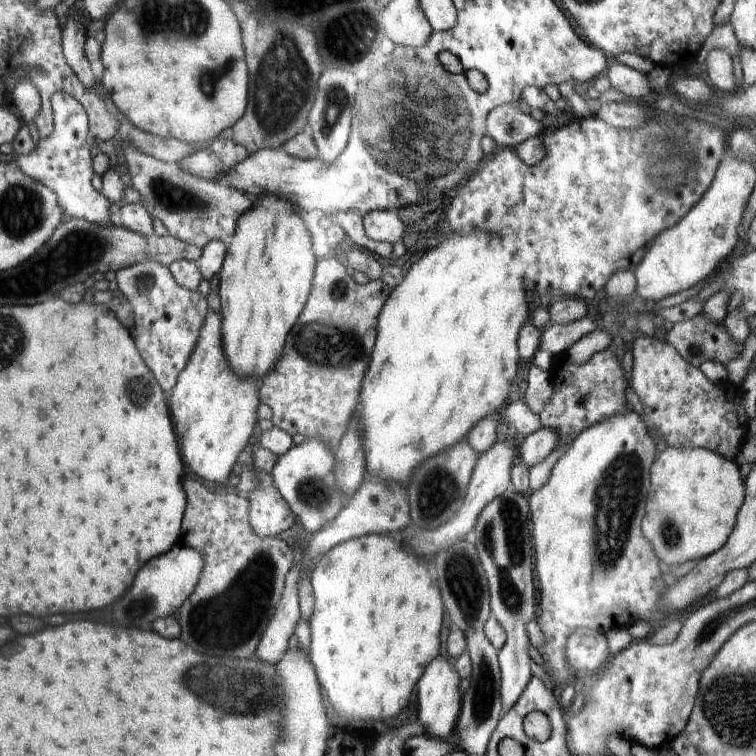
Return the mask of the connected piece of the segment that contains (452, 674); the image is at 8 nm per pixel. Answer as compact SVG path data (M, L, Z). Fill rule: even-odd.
M438 654L426 666L416 686L418 694L418 719L424 728L424 736L446 740L454 734L454 728L460 715L463 692L460 690L460 674L450 656Z

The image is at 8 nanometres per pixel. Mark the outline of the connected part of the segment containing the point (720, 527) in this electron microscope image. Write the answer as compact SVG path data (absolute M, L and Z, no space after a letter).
M667 447L658 453L651 469L650 494L646 506L654 512L646 512L642 520L642 532L646 540L652 544L660 561L670 565L671 568L683 564L688 560L701 560L717 552L730 537L738 510L745 499L745 480L739 472L740 466L736 461L722 458L706 449L676 449Z

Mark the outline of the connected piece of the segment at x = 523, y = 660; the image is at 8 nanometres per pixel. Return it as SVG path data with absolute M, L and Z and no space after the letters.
M510 486L500 498L490 502L478 516L471 540L489 586L489 616L500 622L507 637L504 647L498 651L504 714L518 702L533 676L530 670L532 660L528 654L528 646L531 644L526 624L536 619L538 590L535 577L535 545L527 495L517 494Z

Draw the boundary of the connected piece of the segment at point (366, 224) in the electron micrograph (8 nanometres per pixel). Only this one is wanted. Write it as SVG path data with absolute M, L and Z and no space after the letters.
M374 210L362 215L363 228L366 236L376 242L394 245L407 232L403 220L397 211Z

